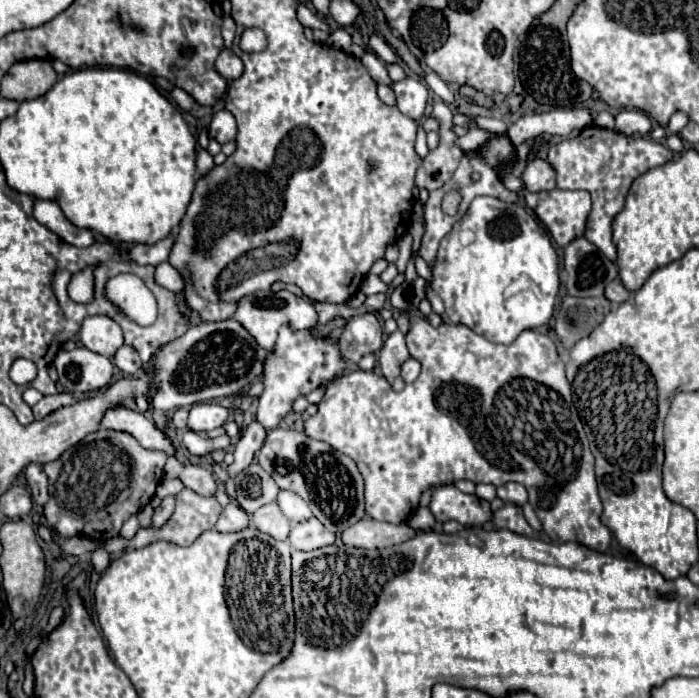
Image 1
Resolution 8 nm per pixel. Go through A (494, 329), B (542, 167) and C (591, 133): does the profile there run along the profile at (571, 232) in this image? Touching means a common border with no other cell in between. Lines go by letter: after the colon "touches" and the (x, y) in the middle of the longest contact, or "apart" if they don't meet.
A: touches (540, 223)
B: touches (537, 191)
C: touches (590, 201)

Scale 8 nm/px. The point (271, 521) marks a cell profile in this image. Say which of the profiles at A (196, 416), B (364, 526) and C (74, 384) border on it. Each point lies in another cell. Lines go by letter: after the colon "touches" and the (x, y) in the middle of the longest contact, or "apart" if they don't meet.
A: apart
B: apart
C: apart

